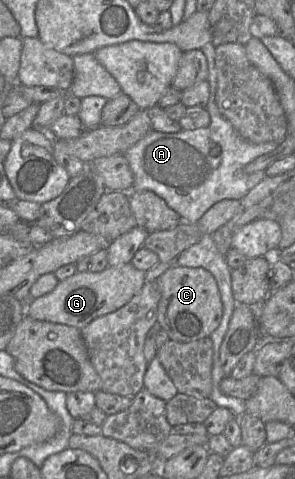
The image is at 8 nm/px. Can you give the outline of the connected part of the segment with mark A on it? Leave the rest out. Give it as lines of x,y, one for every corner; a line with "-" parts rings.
212,42
201,48
208,64
210,95
206,108
210,115
209,126
182,129
176,133
152,130
125,153
134,175
132,191
153,191
180,215
183,222
190,224
196,224
214,204
222,200
242,199
249,192
245,166
279,145
276,142
254,144
247,141
220,113
216,104
215,49

